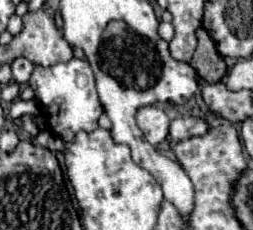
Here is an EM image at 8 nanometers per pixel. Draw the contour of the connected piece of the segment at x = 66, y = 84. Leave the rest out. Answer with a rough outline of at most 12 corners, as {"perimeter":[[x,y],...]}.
{"perimeter":[[88,60],[36,66],[28,84],[64,142],[104,108]]}

